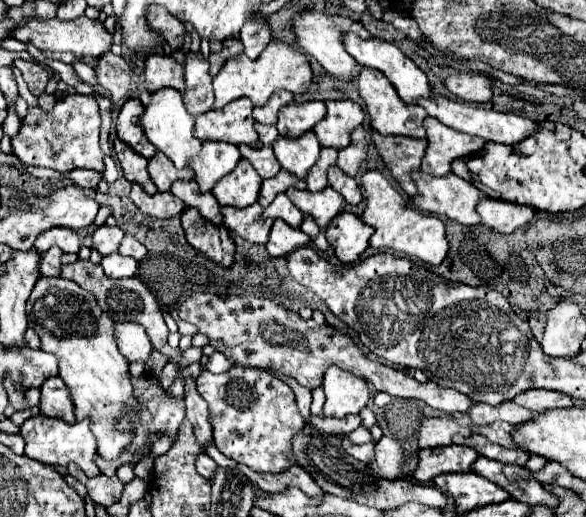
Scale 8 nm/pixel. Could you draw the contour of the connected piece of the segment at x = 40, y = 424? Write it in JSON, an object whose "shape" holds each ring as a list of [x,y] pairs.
{"shape":[[[43,414],[27,418],[21,424],[21,436],[25,438],[25,456],[49,466],[61,464],[67,466],[69,462],[75,462],[89,478],[99,476],[101,470],[95,464],[97,458],[97,438],[91,432],[91,420],[79,420],[75,424],[67,424],[61,418],[47,418]]]}

